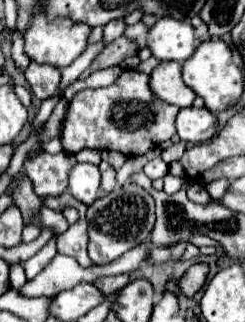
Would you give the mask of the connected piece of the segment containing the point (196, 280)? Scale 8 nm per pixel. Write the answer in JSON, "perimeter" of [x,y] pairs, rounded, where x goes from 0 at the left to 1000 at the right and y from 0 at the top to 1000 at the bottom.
{"perimeter":[[[796,817],[796,823],[780,823],[780,829],[739,854],[739,866],[722,873],[731,910],[755,916],[755,922],[788,922],[788,916],[837,885],[845,848],[853,848],[853,823],[845,823],[845,817]]]}

